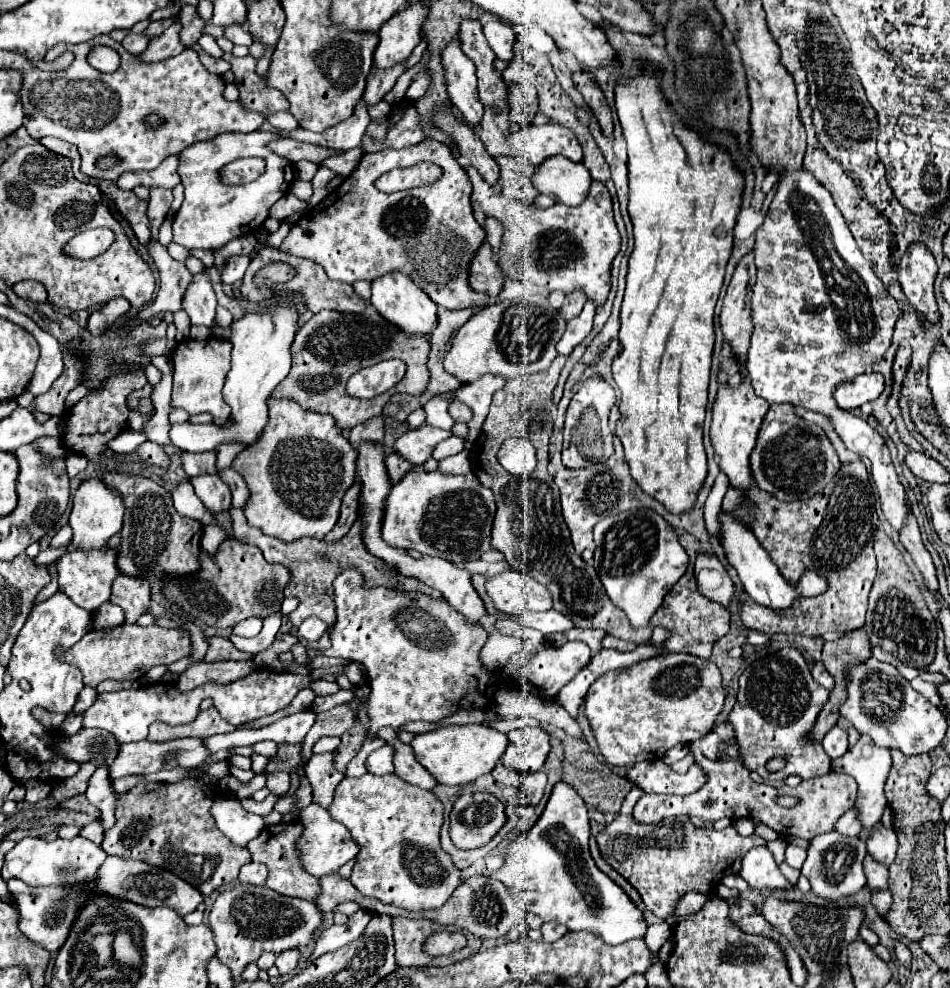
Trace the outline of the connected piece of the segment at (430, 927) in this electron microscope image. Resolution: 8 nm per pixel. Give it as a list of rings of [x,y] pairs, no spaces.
[[[392,917],[392,929],[394,929],[394,943],[396,943],[396,963],[400,967],[412,967],[412,965],[436,965],[436,957],[430,957],[424,953],[424,941],[444,931],[442,925],[434,921],[414,921],[404,917]]]

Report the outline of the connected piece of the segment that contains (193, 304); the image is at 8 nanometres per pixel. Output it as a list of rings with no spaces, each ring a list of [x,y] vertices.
[[[206,273],[194,275],[190,289],[184,295],[184,311],[190,315],[192,325],[206,325],[214,337],[228,339],[232,337],[232,327],[220,327],[216,323],[216,295],[208,281]]]

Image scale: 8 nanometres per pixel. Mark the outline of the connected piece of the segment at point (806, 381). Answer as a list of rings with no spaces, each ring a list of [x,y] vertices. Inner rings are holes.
[[[804,169],[800,171],[794,171],[794,173],[782,173],[780,175],[780,185],[778,185],[778,193],[766,213],[766,219],[762,223],[762,227],[756,231],[756,247],[754,247],[754,259],[756,259],[756,269],[758,269],[758,275],[756,275],[756,283],[752,287],[752,323],[754,323],[754,331],[752,331],[752,341],[750,341],[750,349],[748,349],[748,373],[750,373],[750,381],[752,381],[752,387],[754,391],[758,393],[758,397],[764,397],[768,403],[790,403],[794,407],[804,407],[804,409],[810,409],[810,411],[818,411],[822,415],[828,415],[832,419],[832,425],[836,429],[836,433],[840,435],[840,439],[844,441],[844,445],[858,453],[858,455],[864,455],[870,459],[872,463],[872,479],[874,479],[874,485],[878,489],[878,495],[880,495],[880,503],[882,503],[882,513],[886,517],[886,521],[892,525],[892,529],[896,533],[902,531],[904,523],[906,523],[906,517],[908,517],[908,499],[906,499],[906,491],[896,475],[896,469],[892,465],[892,459],[890,459],[890,453],[888,453],[888,447],[884,443],[884,439],[862,419],[858,419],[856,415],[848,413],[848,411],[842,411],[838,409],[832,393],[834,393],[834,387],[844,383],[844,381],[850,381],[854,379],[856,375],[862,375],[862,373],[870,373],[872,371],[872,365],[876,365],[884,353],[888,351],[890,347],[890,341],[892,341],[892,329],[900,317],[900,307],[896,303],[894,297],[890,297],[890,293],[886,291],[884,283],[876,277],[876,273],[872,271],[870,263],[862,257],[842,213],[838,211],[838,207],[834,205],[832,201],[832,195],[812,177],[808,175]],[[830,297],[838,297],[838,311],[836,311],[836,305],[832,303]]]

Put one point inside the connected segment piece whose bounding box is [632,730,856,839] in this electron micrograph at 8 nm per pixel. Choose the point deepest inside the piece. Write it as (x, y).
(730, 792)

